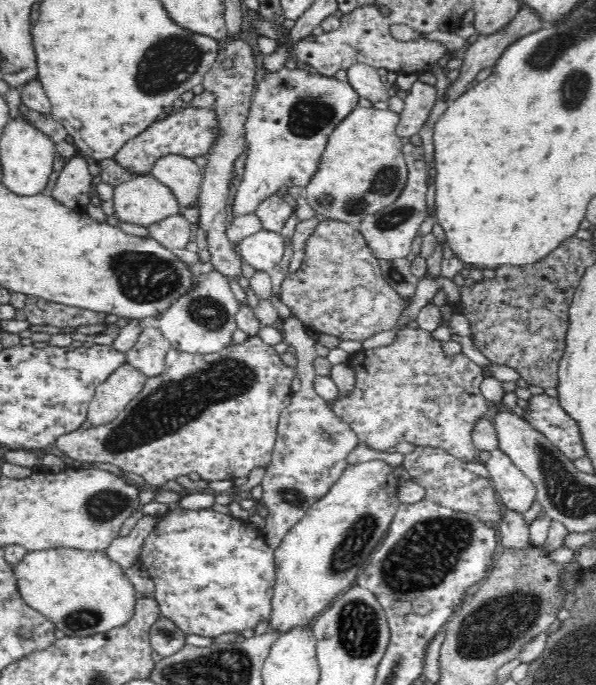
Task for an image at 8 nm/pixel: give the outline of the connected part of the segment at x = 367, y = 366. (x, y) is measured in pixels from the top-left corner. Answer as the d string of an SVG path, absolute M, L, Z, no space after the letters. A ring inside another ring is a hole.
M419 328L397 330L396 340L390 344L390 346L373 348L370 350L362 348L362 350L360 350L360 358L364 358L364 360L362 360L362 364L356 366L356 379L352 392L346 396L339 395L333 402L331 402L331 407L334 409L338 418L350 425L350 428L357 434L361 444L379 451L386 451L388 448L395 448L396 444L406 441L415 445L444 449L452 456L455 456L466 463L477 460L479 450L472 442L470 436L471 426L476 417L484 415L491 418L491 414L489 408L490 403L485 400L482 393L479 391L479 384L483 379L481 376L482 373L480 373L480 367L470 360L470 358L463 353L447 356L446 353L444 353L442 343L432 340L429 338L429 332Z

